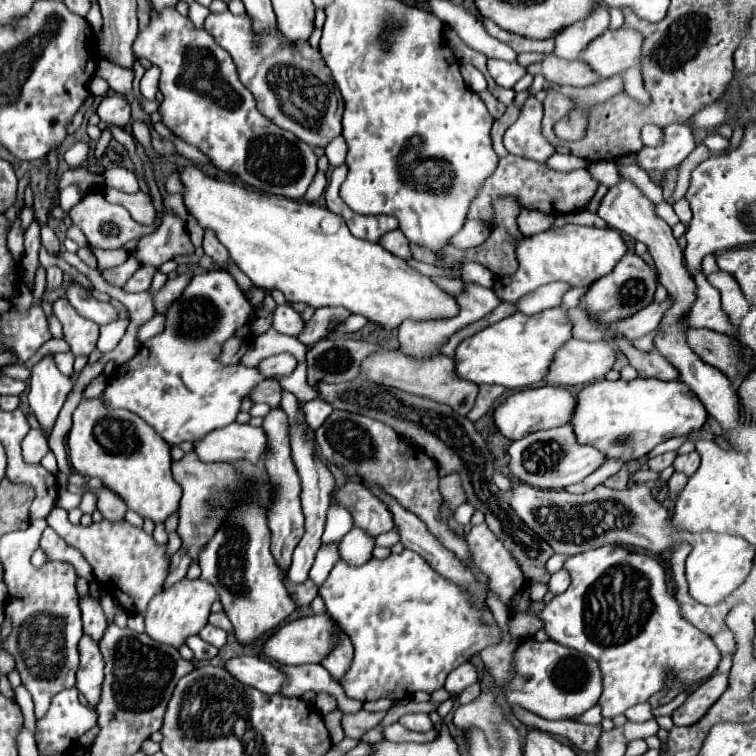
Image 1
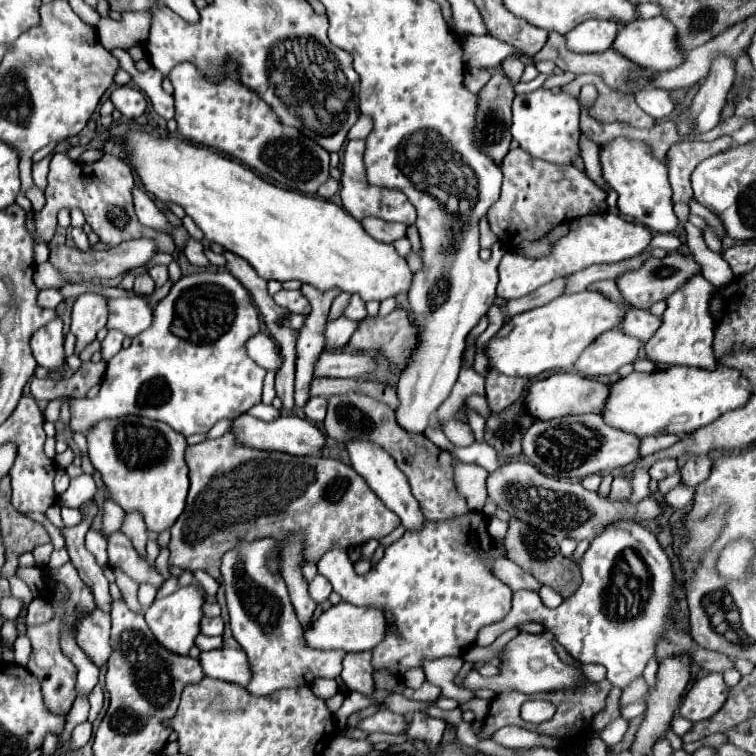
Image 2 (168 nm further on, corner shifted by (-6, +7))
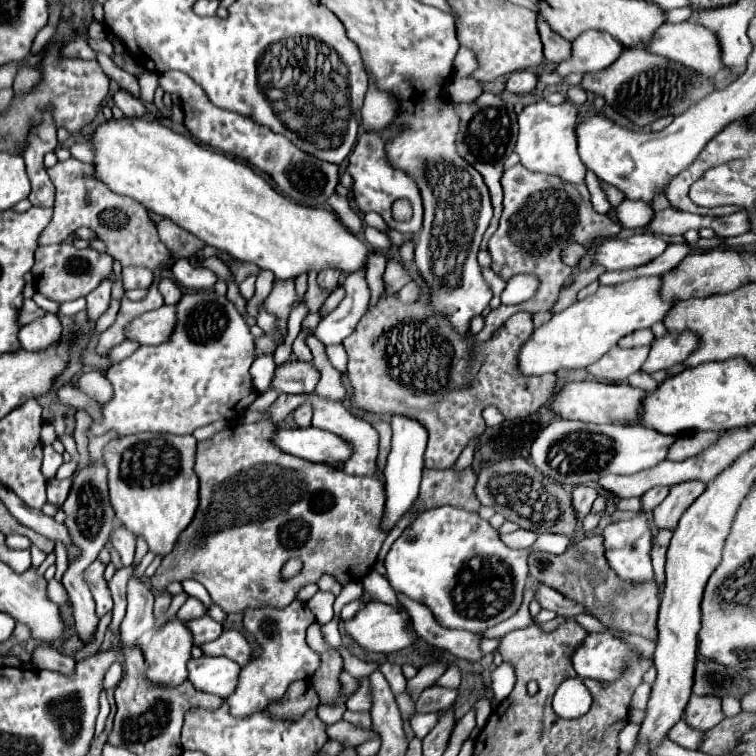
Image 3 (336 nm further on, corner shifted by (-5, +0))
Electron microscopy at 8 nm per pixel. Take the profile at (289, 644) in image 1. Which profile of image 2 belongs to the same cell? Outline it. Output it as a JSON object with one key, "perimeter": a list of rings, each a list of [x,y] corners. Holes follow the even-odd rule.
{"perimeter":[[[338,603],[324,611],[304,633],[306,641],[314,649],[344,649],[344,651],[370,651],[384,641],[386,619],[378,609],[356,607],[352,603]]]}

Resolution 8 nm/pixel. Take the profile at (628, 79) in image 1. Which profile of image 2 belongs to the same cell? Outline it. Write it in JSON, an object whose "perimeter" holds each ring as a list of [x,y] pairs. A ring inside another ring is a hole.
{"perimeter":[[[642,89],[636,95],[636,103],[656,121],[666,119],[672,115],[672,111],[676,109],[674,101],[670,99],[670,93],[664,89]]]}

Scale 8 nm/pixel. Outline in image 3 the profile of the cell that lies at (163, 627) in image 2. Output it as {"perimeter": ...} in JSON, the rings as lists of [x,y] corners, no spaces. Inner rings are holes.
{"perimeter":[[[177,616],[157,626],[143,650],[147,676],[157,684],[181,684],[187,680],[187,662],[191,658],[191,632],[185,620]]]}

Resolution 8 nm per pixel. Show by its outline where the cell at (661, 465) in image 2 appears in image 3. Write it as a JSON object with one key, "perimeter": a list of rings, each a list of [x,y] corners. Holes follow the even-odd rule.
{"perimeter":[[[655,486],[655,488],[647,490],[643,494],[643,510],[653,510],[655,506],[659,506],[665,500],[667,494],[669,494],[667,486]]]}

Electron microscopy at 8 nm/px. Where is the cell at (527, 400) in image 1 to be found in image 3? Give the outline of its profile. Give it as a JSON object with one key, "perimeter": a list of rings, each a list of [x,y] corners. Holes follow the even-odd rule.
{"perimeter":[[[569,382],[553,398],[551,410],[555,416],[565,420],[581,420],[593,424],[631,424],[637,420],[643,390],[631,388],[629,384],[603,384],[603,382]]]}

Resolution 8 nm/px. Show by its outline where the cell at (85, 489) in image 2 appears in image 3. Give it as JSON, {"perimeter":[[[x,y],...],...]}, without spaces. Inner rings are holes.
{"perimeter":[[[211,290],[187,292],[177,302],[177,324],[167,342],[157,346],[139,346],[129,358],[107,370],[113,386],[113,398],[101,406],[101,420],[93,420],[89,436],[117,432],[119,436],[135,432],[169,432],[193,434],[193,430],[217,420],[237,420],[255,402],[259,392],[253,388],[249,368],[255,360],[255,336],[249,332],[247,320],[233,302],[217,298]]]}

